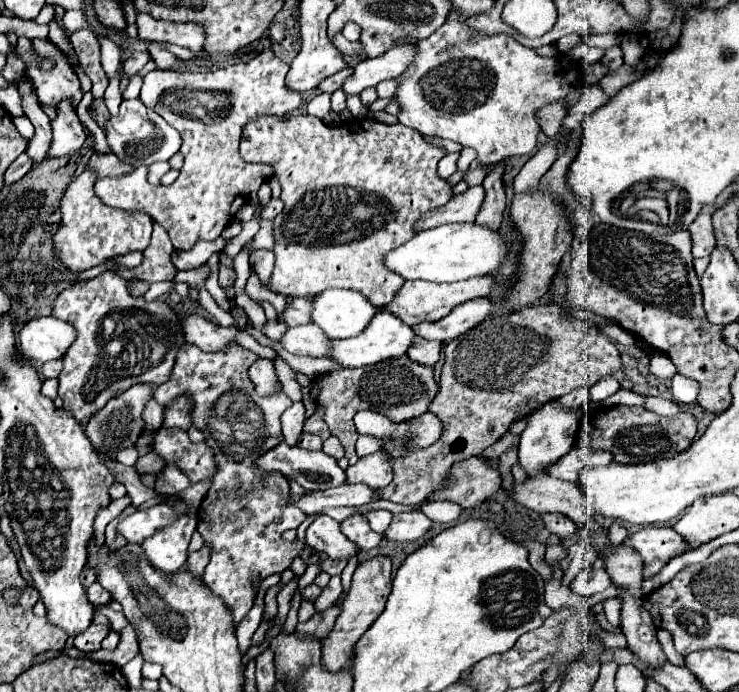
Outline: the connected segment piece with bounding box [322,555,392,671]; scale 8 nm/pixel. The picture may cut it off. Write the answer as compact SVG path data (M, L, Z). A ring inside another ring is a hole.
M378 555L378 557L366 559L358 565L358 569L352 577L352 587L342 603L342 613L338 615L336 625L328 633L326 643L322 647L322 661L328 671L340 671L342 665L346 665L350 661L350 649L366 633L366 629L372 625L372 621L384 611L390 589L392 589L392 559L388 555Z

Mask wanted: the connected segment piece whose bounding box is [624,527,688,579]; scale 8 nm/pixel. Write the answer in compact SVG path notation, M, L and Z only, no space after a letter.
M644 527L638 533L624 539L624 545L636 549L644 559L644 577L652 579L658 575L670 559L686 553L686 539L680 533L674 533L672 527Z

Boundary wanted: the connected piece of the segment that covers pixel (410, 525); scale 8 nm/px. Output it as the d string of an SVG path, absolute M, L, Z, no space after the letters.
M408 511L394 515L392 525L384 533L392 541L416 541L428 533L428 529L434 525L430 517L426 517L422 511Z

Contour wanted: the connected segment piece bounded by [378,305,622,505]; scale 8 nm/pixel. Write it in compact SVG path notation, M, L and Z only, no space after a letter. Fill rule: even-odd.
M532 305L482 321L478 327L448 341L444 347L440 391L428 407L430 413L440 417L444 425L442 437L430 447L414 449L406 453L406 457L398 457L394 461L394 481L388 487L378 489L380 497L402 505L418 505L424 499L430 499L448 485L454 463L480 455L486 447L498 441L514 421L528 417L538 407L560 399L572 389L582 385L592 387L600 379L614 375L620 365L620 351L604 333L600 333L596 325L580 323L580 319L570 317L558 305Z

